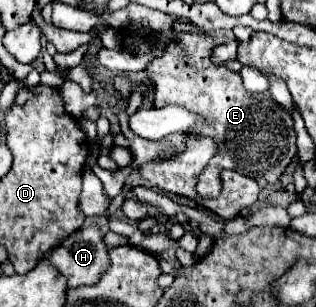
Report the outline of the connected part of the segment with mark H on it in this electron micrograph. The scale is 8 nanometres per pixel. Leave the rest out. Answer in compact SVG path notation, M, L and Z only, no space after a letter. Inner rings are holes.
M87 226L65 238L49 256L49 262L67 278L69 288L91 286L109 266L103 234L97 226Z

